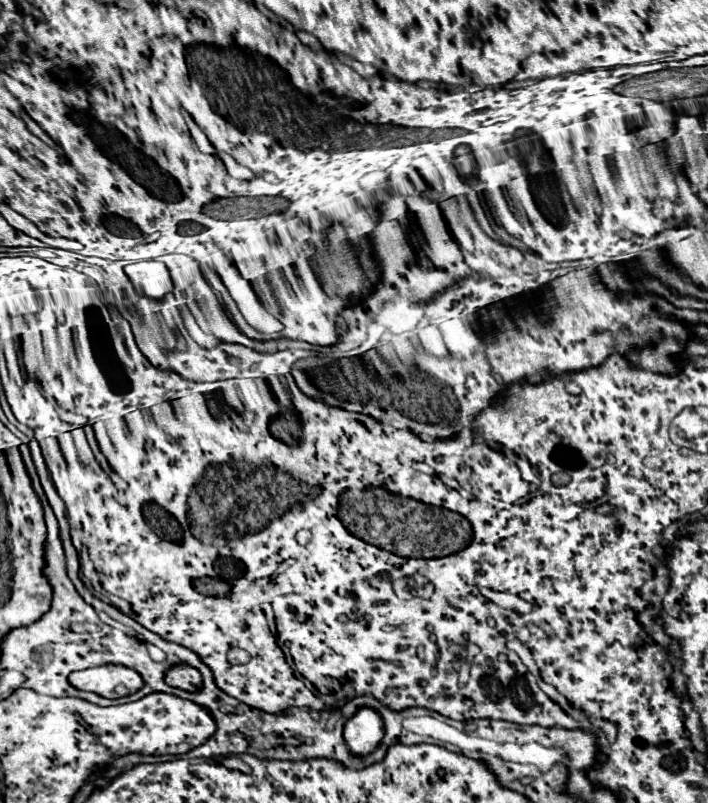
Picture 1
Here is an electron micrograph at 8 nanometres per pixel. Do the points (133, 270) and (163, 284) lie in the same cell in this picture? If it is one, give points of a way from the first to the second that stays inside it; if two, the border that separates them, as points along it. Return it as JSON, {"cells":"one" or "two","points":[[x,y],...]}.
{"cells":"one","points":[[149,269]]}

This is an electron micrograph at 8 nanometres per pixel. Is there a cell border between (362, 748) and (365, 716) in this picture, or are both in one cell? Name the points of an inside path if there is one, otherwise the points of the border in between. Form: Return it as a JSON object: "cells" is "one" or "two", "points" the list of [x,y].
{"cells":"one","points":[[365,732]]}

